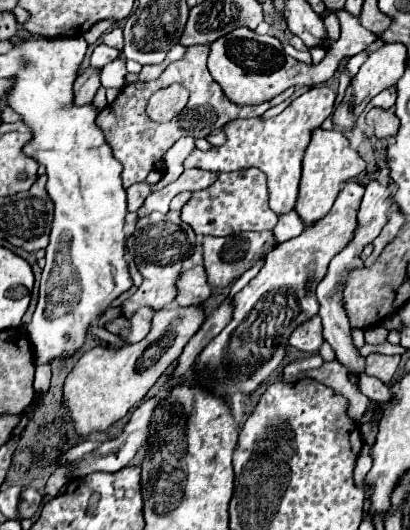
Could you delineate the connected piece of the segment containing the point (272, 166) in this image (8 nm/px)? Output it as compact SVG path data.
M312 87L308 93L294 99L280 115L262 119L232 119L222 127L226 135L226 143L220 147L210 147L208 151L194 149L186 161L184 169L204 169L204 171L236 171L245 167L258 167L266 173L268 179L268 195L270 195L270 209L274 213L286 213L294 209L294 199L298 195L298 179L302 171L302 157L310 143L312 131L318 129L324 119L330 117L334 109L336 93L328 87Z

